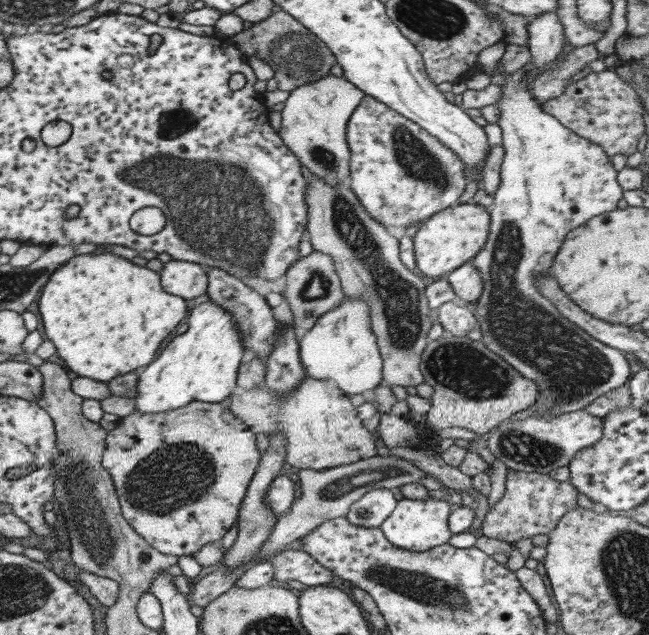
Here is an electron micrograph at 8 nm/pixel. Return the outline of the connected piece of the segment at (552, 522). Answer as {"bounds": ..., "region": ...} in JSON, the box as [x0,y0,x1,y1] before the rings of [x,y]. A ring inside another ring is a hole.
{"bounds":[481,470,577,542],"region":[[[508,470],[505,476],[505,492],[499,498],[499,503],[488,506],[485,519],[481,521],[482,535],[508,542],[516,542],[520,538],[531,538],[535,534],[547,534],[567,512],[576,508],[577,492],[568,481],[553,480],[547,474],[521,472],[521,470]]]}

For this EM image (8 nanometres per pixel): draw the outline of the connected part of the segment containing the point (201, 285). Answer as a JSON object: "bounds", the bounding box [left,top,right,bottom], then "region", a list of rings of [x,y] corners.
{"bounds":[158,259,207,300],"region":[[[171,259],[158,273],[161,288],[169,294],[191,300],[206,293],[207,278],[201,265]]]}

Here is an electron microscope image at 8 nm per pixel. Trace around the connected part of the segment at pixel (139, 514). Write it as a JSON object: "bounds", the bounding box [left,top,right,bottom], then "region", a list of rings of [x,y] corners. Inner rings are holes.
{"bounds":[101,402,260,557],"region":[[[189,402],[180,408],[159,412],[157,414],[140,414],[133,412],[128,416],[119,418],[115,427],[106,432],[105,449],[102,453],[101,466],[107,470],[114,486],[118,506],[123,519],[143,537],[149,546],[158,550],[161,554],[174,557],[190,556],[197,552],[207,542],[216,542],[225,534],[231,526],[236,524],[240,503],[245,496],[247,485],[251,480],[259,462],[260,454],[256,448],[256,437],[247,430],[247,426],[239,419],[235,419],[222,404],[210,404],[209,402]]]}

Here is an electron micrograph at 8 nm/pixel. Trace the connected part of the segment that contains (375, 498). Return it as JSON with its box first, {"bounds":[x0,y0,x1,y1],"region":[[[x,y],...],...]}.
{"bounds":[345,489,397,528],"region":[[[371,489],[351,504],[345,518],[355,526],[377,528],[391,515],[397,502],[390,489]]]}

